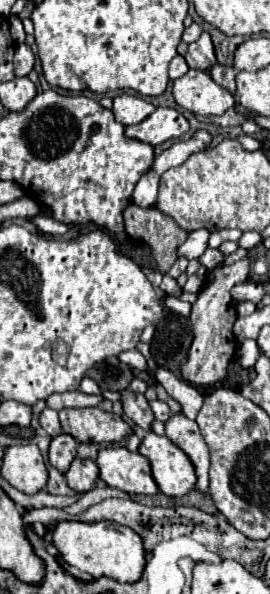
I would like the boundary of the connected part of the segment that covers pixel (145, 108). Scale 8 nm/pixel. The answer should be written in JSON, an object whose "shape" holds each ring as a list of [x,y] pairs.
{"shape":[[[121,93],[113,99],[111,111],[119,123],[135,125],[135,123],[141,123],[145,117],[149,117],[155,111],[155,107],[143,97],[137,97],[131,93]]]}

